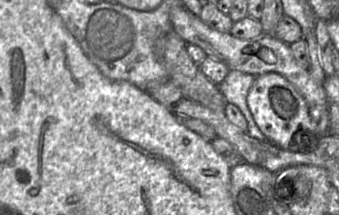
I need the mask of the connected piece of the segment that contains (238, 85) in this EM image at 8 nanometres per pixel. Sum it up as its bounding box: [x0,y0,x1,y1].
[218,70,268,141]

